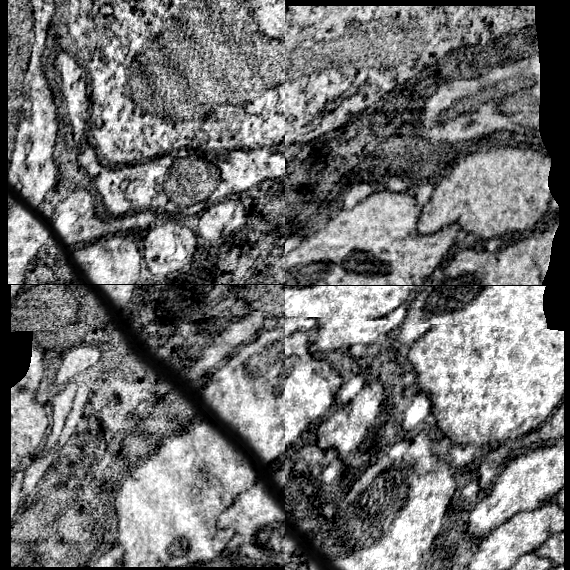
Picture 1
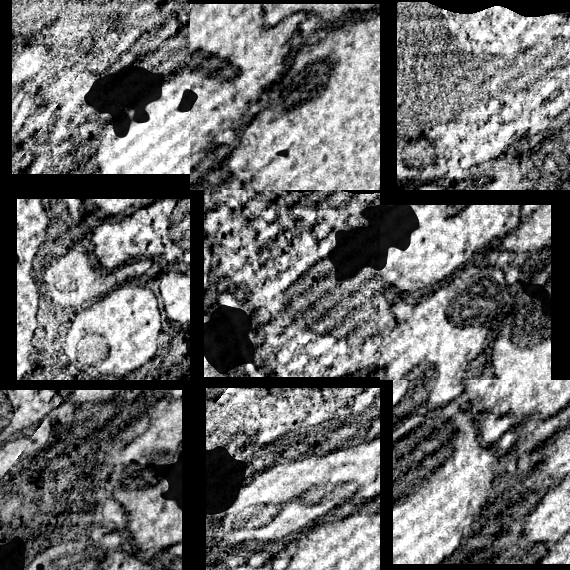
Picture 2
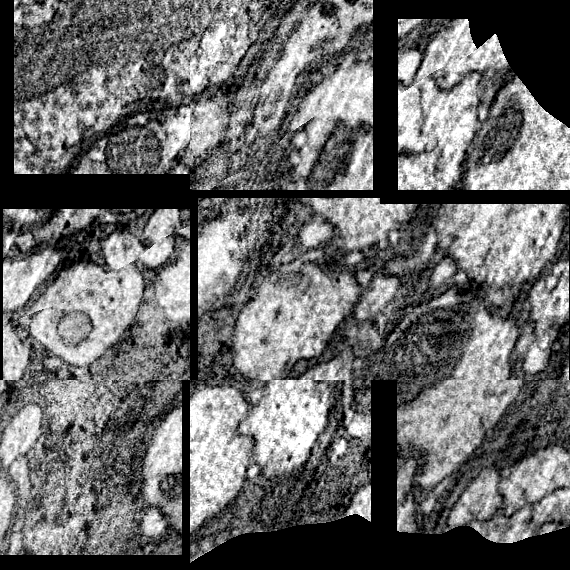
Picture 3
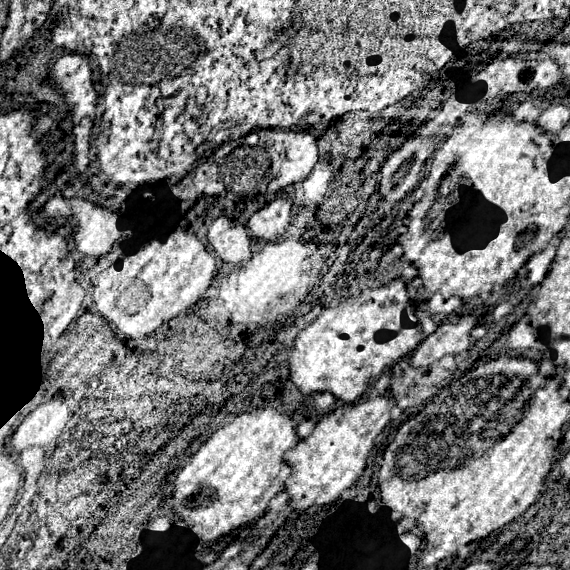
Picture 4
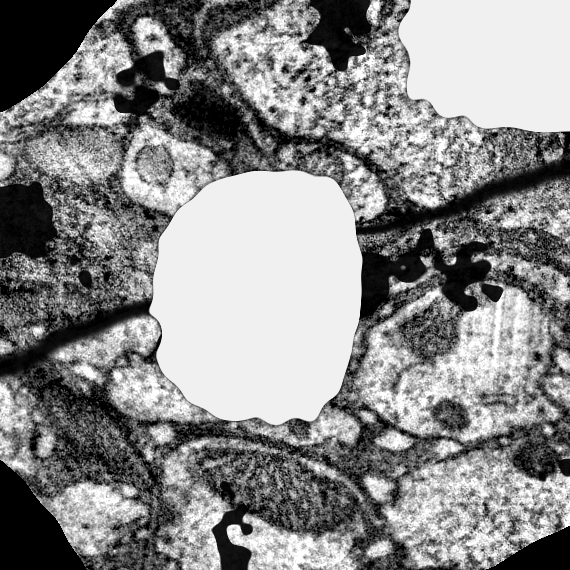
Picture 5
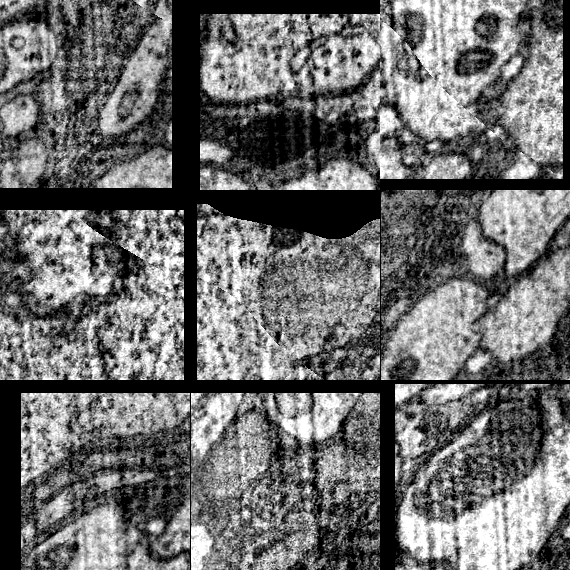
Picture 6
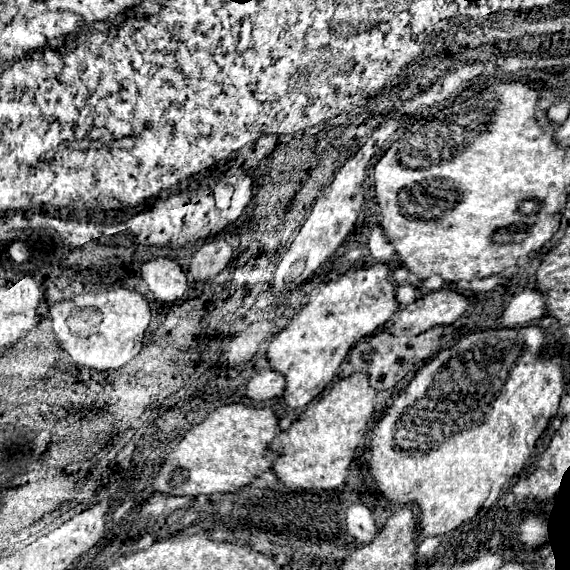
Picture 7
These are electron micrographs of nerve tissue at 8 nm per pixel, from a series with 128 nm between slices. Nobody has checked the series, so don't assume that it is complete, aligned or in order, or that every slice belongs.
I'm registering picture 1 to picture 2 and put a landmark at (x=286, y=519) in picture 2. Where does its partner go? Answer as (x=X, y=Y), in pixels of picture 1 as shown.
(x=446, y=133)

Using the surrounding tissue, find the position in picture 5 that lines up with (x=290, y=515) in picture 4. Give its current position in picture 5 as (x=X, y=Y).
(x=69, y=387)

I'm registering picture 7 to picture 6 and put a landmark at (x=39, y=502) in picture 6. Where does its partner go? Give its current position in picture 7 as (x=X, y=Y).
(x=428, y=81)

